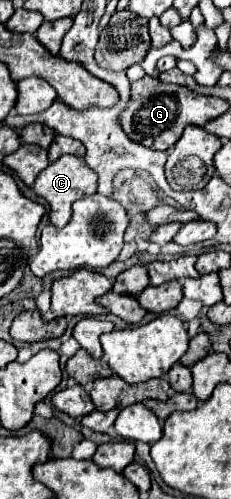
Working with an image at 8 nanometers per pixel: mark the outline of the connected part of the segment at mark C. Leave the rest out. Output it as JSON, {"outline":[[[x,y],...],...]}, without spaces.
{"outline":[[[65,154],[57,162],[51,162],[45,170],[41,170],[41,174],[37,176],[37,180],[33,184],[33,190],[37,196],[47,200],[51,224],[57,228],[63,228],[63,226],[67,226],[67,222],[71,220],[71,214],[73,214],[71,204],[79,198],[85,198],[85,196],[91,196],[97,192],[97,174],[85,164],[83,158]]]}

